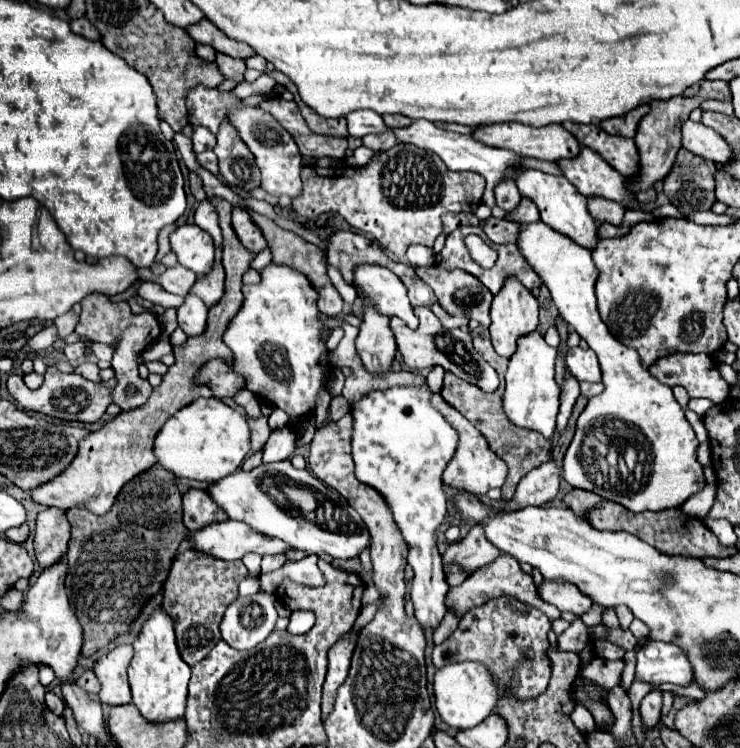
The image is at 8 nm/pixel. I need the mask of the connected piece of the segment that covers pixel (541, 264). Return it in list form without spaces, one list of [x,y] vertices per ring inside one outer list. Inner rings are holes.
[[[522,224],[518,248],[548,286],[560,316],[588,342],[588,346],[596,352],[602,368],[604,392],[590,398],[578,418],[576,434],[564,456],[562,478],[572,488],[596,492],[602,498],[618,502],[632,512],[658,512],[684,504],[690,496],[706,486],[702,464],[696,456],[696,434],[684,416],[684,408],[676,402],[672,388],[660,384],[646,368],[642,368],[638,352],[614,340],[614,336],[610,336],[608,328],[602,324],[594,296],[594,280],[598,276],[598,268],[592,260],[592,252],[544,224]],[[606,416],[640,428],[640,432],[648,438],[654,454],[650,474],[642,474],[642,478],[636,480],[624,480],[620,474],[612,474],[610,464],[606,462],[608,440],[604,440],[598,428],[598,420]]]

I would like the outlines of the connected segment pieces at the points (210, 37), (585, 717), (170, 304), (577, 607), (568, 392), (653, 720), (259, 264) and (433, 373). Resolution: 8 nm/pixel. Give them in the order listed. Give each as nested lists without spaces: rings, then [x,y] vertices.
[[[206,18],[196,22],[196,24],[190,24],[186,28],[186,32],[192,36],[192,40],[196,44],[210,44],[216,52],[222,52],[222,54],[228,54],[228,56],[234,56],[234,58],[246,58],[246,56],[252,54],[252,48],[248,44],[228,38],[222,30],[218,30]]]
[[[582,702],[576,704],[576,708],[574,708],[574,712],[572,712],[572,720],[574,720],[574,724],[576,724],[578,728],[586,728],[586,732],[592,732],[592,730],[596,728],[590,710],[588,710]]]
[[[142,282],[140,288],[138,288],[138,294],[152,302],[152,304],[160,304],[160,306],[166,306],[166,308],[178,308],[182,302],[184,302],[184,296],[174,296],[170,292],[166,292],[160,284],[156,282]]]
[[[544,582],[538,588],[538,592],[548,604],[554,604],[560,612],[568,610],[576,616],[582,616],[584,612],[588,612],[594,606],[594,600],[590,596],[582,594],[578,588],[574,588],[574,584]]]
[[[566,372],[566,382],[564,382],[564,388],[562,388],[562,396],[560,396],[560,414],[558,414],[558,424],[556,424],[556,430],[558,432],[566,428],[566,422],[570,418],[570,414],[572,414],[572,406],[578,400],[578,396],[580,396],[578,380],[572,378]]]
[[[654,688],[650,694],[644,696],[642,704],[640,704],[640,714],[642,714],[642,724],[646,730],[654,728],[660,720],[660,710],[662,710],[662,690]]]
[[[267,246],[262,252],[260,252],[256,258],[252,261],[250,267],[260,271],[268,266],[272,261],[272,254],[270,248]]]
[[[442,366],[430,368],[430,372],[428,372],[428,376],[426,376],[426,382],[428,382],[428,386],[430,386],[432,392],[440,392],[440,388],[442,388],[442,378],[444,378]]]

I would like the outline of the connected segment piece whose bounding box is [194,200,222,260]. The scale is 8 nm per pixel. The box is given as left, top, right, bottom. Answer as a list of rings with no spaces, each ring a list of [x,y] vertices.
[[[206,200],[196,208],[196,214],[194,214],[194,220],[196,224],[206,230],[214,242],[216,242],[216,258],[220,260],[222,258],[222,232],[220,232],[220,226],[218,226],[218,214],[214,210],[212,204],[208,204]]]

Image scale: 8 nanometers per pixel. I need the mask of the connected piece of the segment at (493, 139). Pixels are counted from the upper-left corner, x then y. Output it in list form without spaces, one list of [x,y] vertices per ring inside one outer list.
[[[490,124],[490,126],[476,128],[472,132],[472,138],[482,142],[482,144],[494,146],[494,148],[512,150],[518,156],[528,156],[528,158],[538,158],[538,160],[552,160],[552,162],[576,156],[578,148],[580,148],[578,140],[570,132],[566,132],[560,124],[546,124],[546,126],[540,126],[540,128],[526,126],[526,124]]]

